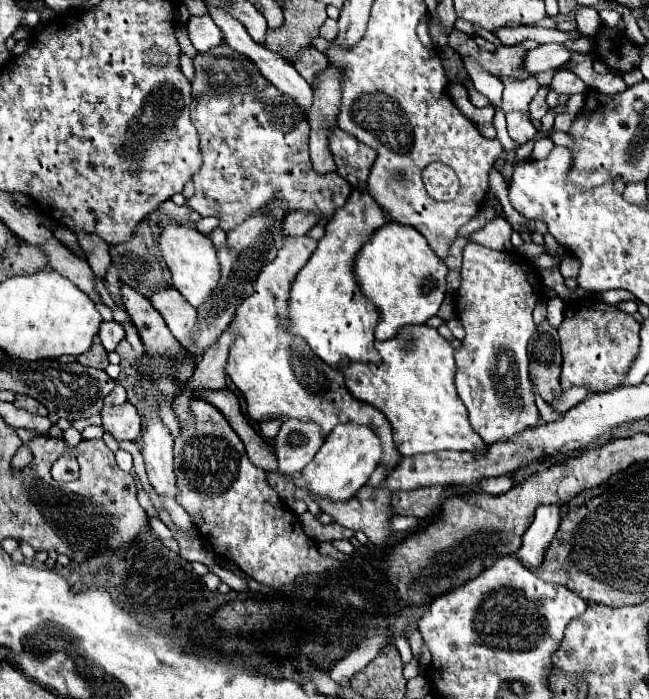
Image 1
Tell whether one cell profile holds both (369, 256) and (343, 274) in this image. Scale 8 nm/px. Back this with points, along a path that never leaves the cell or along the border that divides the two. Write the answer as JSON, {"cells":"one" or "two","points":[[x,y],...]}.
{"cells":"two","points":[[376,341],[374,333],[380,320],[380,314],[377,307],[363,294],[354,273],[354,265],[361,248],[388,221]]}

